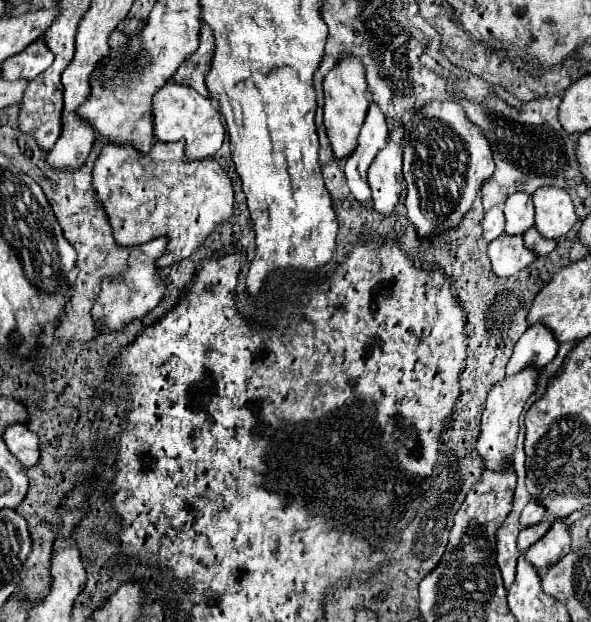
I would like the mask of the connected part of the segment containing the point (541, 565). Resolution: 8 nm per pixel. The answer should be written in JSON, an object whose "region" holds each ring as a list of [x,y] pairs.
{"region":[[[554,521],[548,535],[544,535],[538,543],[532,545],[532,549],[526,551],[526,559],[536,569],[546,569],[548,565],[554,565],[564,557],[570,549],[570,531],[568,525],[560,521]]]}

